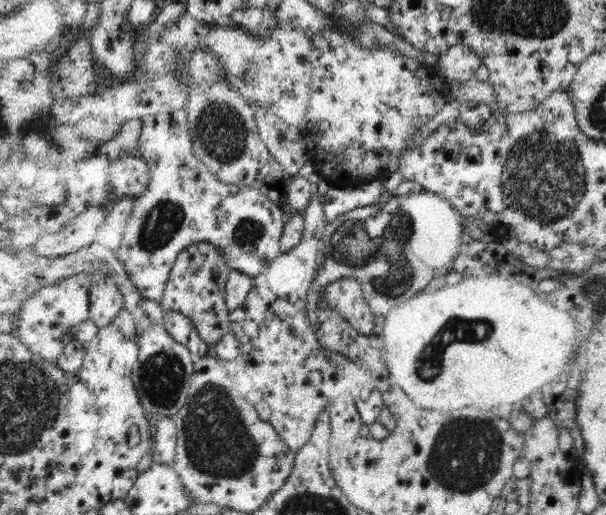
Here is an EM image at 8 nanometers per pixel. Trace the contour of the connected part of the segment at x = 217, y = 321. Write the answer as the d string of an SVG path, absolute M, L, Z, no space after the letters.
M206 242L188 246L176 258L170 279L168 280L164 297L159 304L163 313L169 310L180 310L187 318L192 318L193 326L200 332L202 340L207 344L227 348L230 340L229 310L225 304L225 289L230 272L227 261L217 248Z

